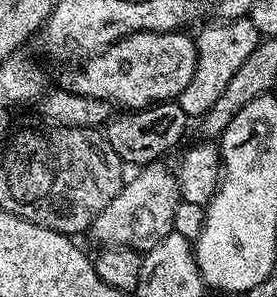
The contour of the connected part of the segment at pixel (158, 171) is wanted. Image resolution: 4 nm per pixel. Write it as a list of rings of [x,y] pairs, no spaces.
[[[165,164],[143,166],[136,171],[133,179],[126,181],[121,187],[119,196],[95,216],[91,227],[91,235],[101,248],[126,246],[138,252],[155,248],[159,240],[174,233],[173,221],[177,206],[183,201],[181,185],[177,183],[177,175]]]

